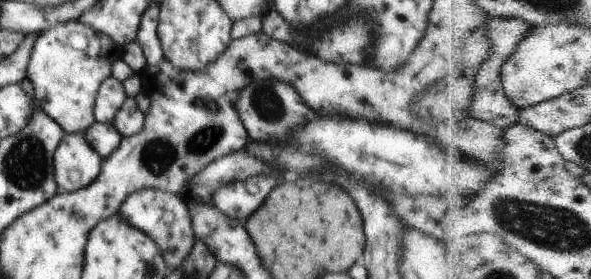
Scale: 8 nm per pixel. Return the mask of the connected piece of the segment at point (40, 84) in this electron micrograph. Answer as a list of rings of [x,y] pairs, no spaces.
[[[72,20],[65,23],[55,24],[53,27],[40,31],[34,48],[30,52],[26,77],[34,88],[34,100],[36,106],[54,122],[57,122],[65,133],[80,133],[90,124],[96,121],[93,115],[93,107],[98,89],[102,82],[112,74],[112,66],[121,59],[120,48],[105,34],[96,32],[94,28],[82,24],[80,20]]]

